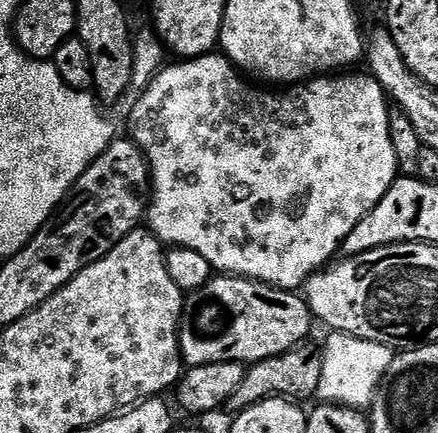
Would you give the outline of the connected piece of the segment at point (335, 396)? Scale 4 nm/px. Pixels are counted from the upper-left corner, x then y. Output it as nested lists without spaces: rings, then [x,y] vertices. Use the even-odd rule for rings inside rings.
[[[348,334],[326,335],[327,343],[322,343],[321,384],[317,395],[323,404],[350,406],[352,408],[370,407],[375,393],[381,389],[381,383],[396,351],[386,342],[370,342]]]

